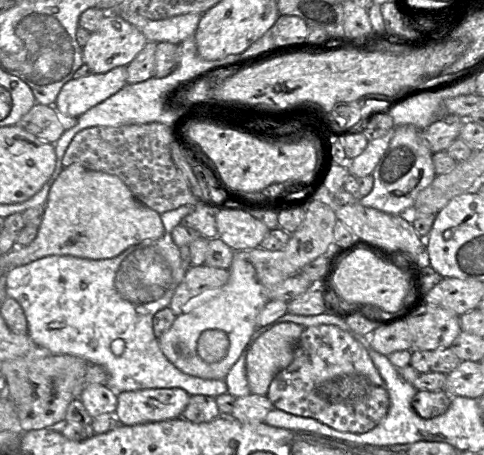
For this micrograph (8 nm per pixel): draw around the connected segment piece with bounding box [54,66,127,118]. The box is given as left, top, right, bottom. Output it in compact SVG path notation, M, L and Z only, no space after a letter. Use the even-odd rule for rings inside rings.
M116 67L103 74L71 79L61 88L54 107L61 116L79 118L127 85L127 69Z

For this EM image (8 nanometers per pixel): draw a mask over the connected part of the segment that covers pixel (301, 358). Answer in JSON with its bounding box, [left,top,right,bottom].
[267,324,390,433]

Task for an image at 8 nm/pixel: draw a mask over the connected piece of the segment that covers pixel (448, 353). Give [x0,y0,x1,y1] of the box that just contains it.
[410,350,461,375]

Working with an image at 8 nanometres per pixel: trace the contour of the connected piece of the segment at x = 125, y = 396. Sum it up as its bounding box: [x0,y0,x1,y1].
[114,388,190,425]

